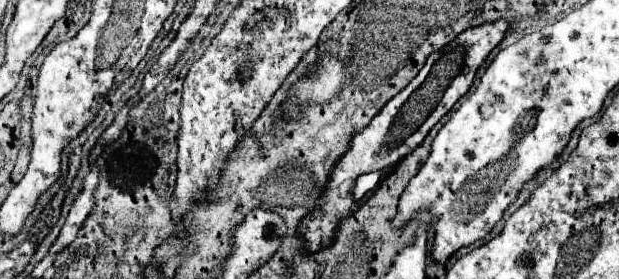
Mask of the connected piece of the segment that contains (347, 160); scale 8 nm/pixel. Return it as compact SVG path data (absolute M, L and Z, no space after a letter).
M501 19L501 21L483 23L479 27L471 27L461 35L457 35L447 47L431 53L423 69L417 73L417 77L401 93L397 93L361 133L353 135L349 151L339 159L339 163L331 173L321 207L317 207L317 211L311 213L301 223L299 231L301 235L305 235L303 239L309 241L307 243L309 251L317 251L319 247L331 243L337 223L353 209L351 191L357 177L365 173L381 171L389 165L399 163L405 155L409 155L425 139L425 135L433 129L433 125L453 109L457 99L469 91L477 69L487 59L487 55L503 41L507 31L509 31L509 23Z

